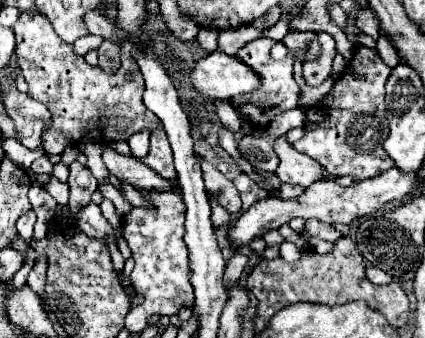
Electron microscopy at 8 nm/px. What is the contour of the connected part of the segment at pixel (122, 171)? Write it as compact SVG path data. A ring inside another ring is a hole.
M104 147L102 151L102 161L106 163L108 171L122 181L130 181L136 189L160 189L160 185L164 185L164 181L160 181L160 177L156 177L152 173L152 169L144 169L144 165L140 165L140 161L132 155L124 157L108 147Z

